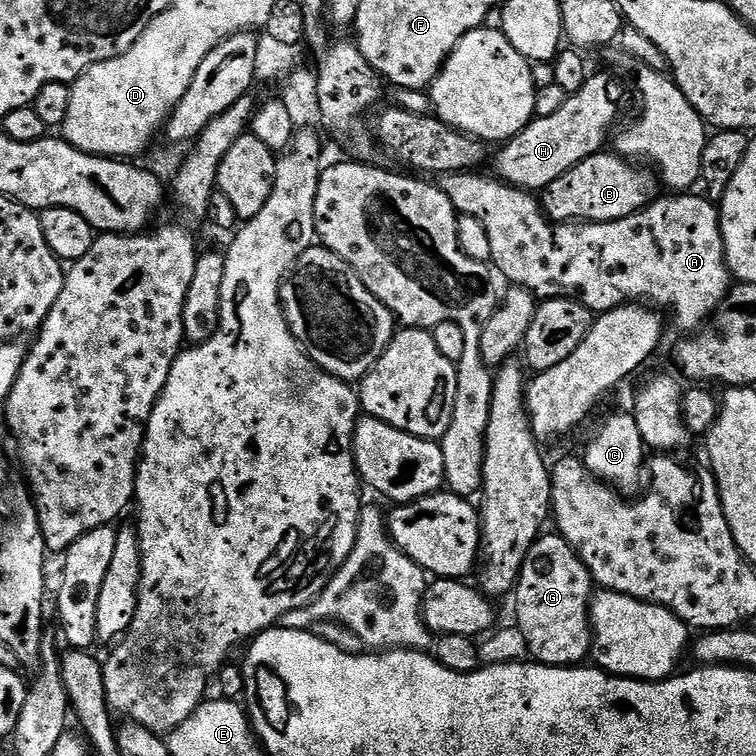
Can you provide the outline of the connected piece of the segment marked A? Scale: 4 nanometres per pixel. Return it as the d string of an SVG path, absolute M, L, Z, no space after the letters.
M473 170L441 176L438 187L450 198L457 213L470 214L482 222L490 237L491 263L494 268L496 264L495 271L500 271L509 285L524 288L544 300L578 300L594 314L621 308L629 302L643 302L653 309L672 312L673 322L684 334L703 329L728 296L730 273L724 257L720 210L703 194L664 194L624 220L601 224L564 222L559 225L560 236L556 236L553 221L531 191L506 184L495 175L480 174Z

